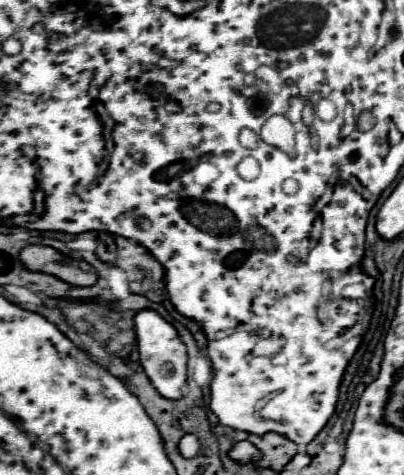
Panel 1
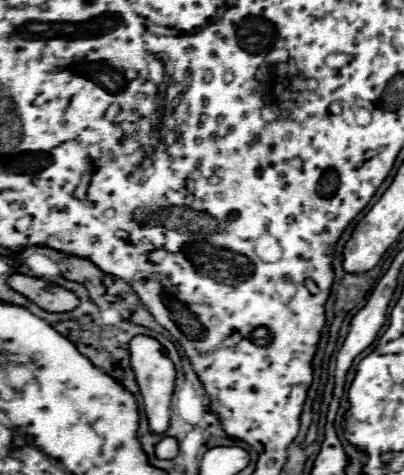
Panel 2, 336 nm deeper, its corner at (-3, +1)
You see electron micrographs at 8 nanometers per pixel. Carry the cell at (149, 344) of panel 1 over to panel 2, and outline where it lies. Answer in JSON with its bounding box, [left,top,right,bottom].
[130,336,176,434]

